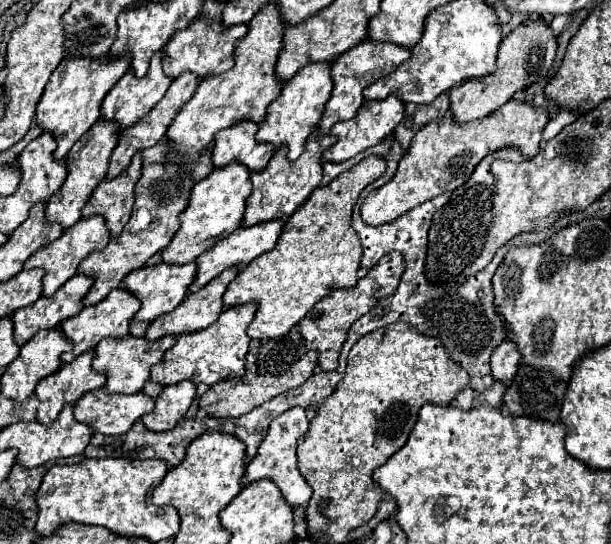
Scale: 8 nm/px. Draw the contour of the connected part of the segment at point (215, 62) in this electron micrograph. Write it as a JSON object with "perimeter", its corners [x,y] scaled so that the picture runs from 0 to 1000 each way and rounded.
{"perimeter":[[[322,31],[300,61],[290,61],[267,90],[267,131],[273,142],[286,145],[296,134],[319,134],[326,145],[336,145],[342,138],[355,138],[372,131],[385,112],[385,83],[391,72],[398,72],[404,61],[404,46],[388,46],[375,53],[362,53],[358,42],[349,42],[336,31]]]}

